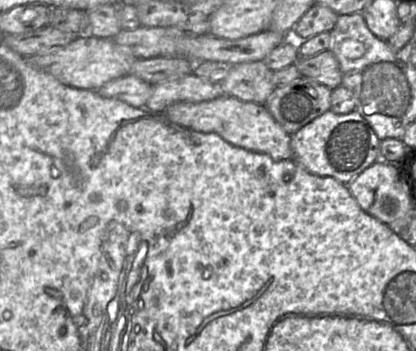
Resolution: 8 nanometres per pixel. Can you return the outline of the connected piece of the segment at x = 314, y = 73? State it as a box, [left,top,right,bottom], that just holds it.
[293,51,342,90]

